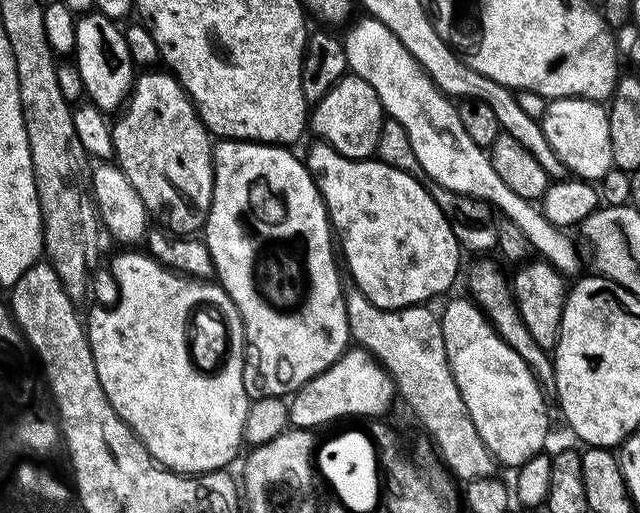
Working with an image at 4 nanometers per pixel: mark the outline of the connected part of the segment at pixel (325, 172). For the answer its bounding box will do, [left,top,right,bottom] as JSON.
[304,143,460,309]

